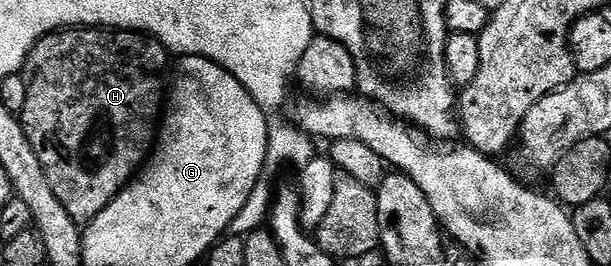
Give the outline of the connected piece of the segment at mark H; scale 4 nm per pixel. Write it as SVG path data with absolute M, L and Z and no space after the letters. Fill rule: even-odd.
M71 27L60 29L42 37L30 48L24 66L26 82L26 98L20 114L20 120L28 139L32 143L32 151L40 158L40 167L44 167L44 175L48 175L48 183L52 187L56 199L64 203L64 211L72 215L79 223L89 223L100 211L104 211L118 198L119 193L134 180L136 174L143 168L148 154L157 138L160 128L160 118L164 112L164 94L168 89L168 51L155 37L144 33L135 33L125 29L107 29L105 27Z

